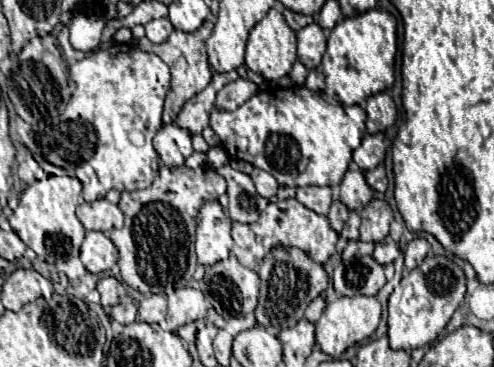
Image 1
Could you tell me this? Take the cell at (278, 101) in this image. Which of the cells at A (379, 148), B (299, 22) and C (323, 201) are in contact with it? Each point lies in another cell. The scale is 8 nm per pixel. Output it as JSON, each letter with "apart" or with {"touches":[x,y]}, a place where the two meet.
{"A":{"touches":[358,147]},"B":"apart","C":{"touches":[315,185]}}

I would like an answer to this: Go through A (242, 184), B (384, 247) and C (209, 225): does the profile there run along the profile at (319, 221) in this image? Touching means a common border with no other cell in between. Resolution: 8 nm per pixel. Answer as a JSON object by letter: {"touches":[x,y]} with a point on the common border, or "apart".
{"A":{"touches":[254,221]},"B":"apart","C":{"touches":[231,237]}}

